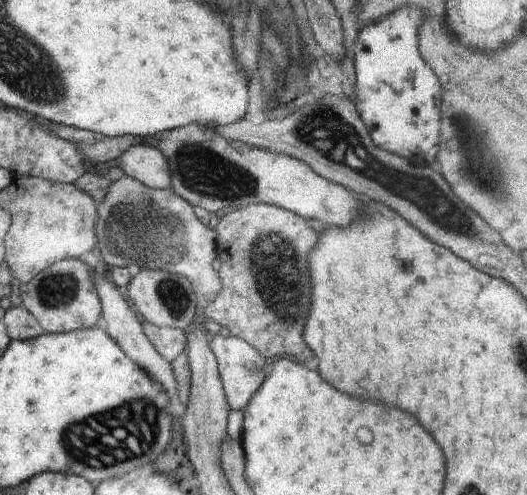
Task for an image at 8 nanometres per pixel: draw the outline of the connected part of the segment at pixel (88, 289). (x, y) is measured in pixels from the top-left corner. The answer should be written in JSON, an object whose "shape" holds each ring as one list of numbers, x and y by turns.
{"shape":[[77,259,61,260,33,276,20,287,22,306,37,319,47,334,95,328,102,305,94,286,92,269]]}

